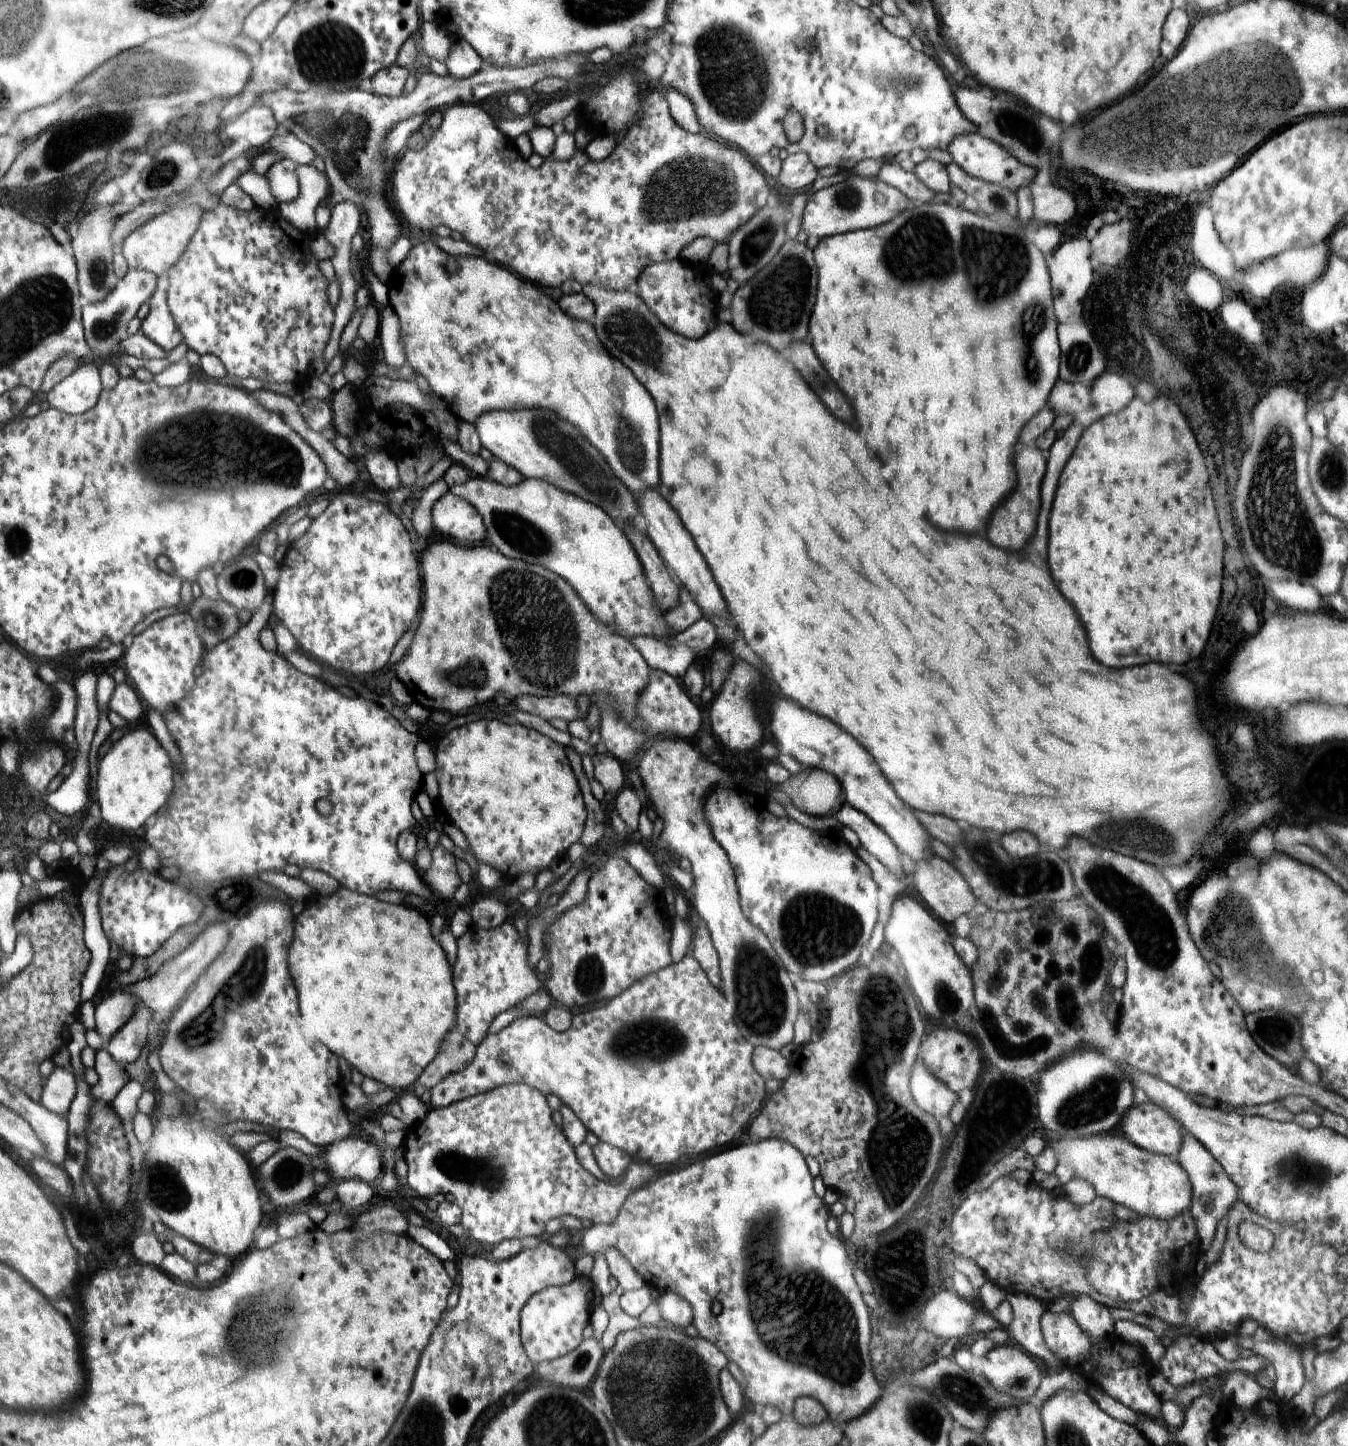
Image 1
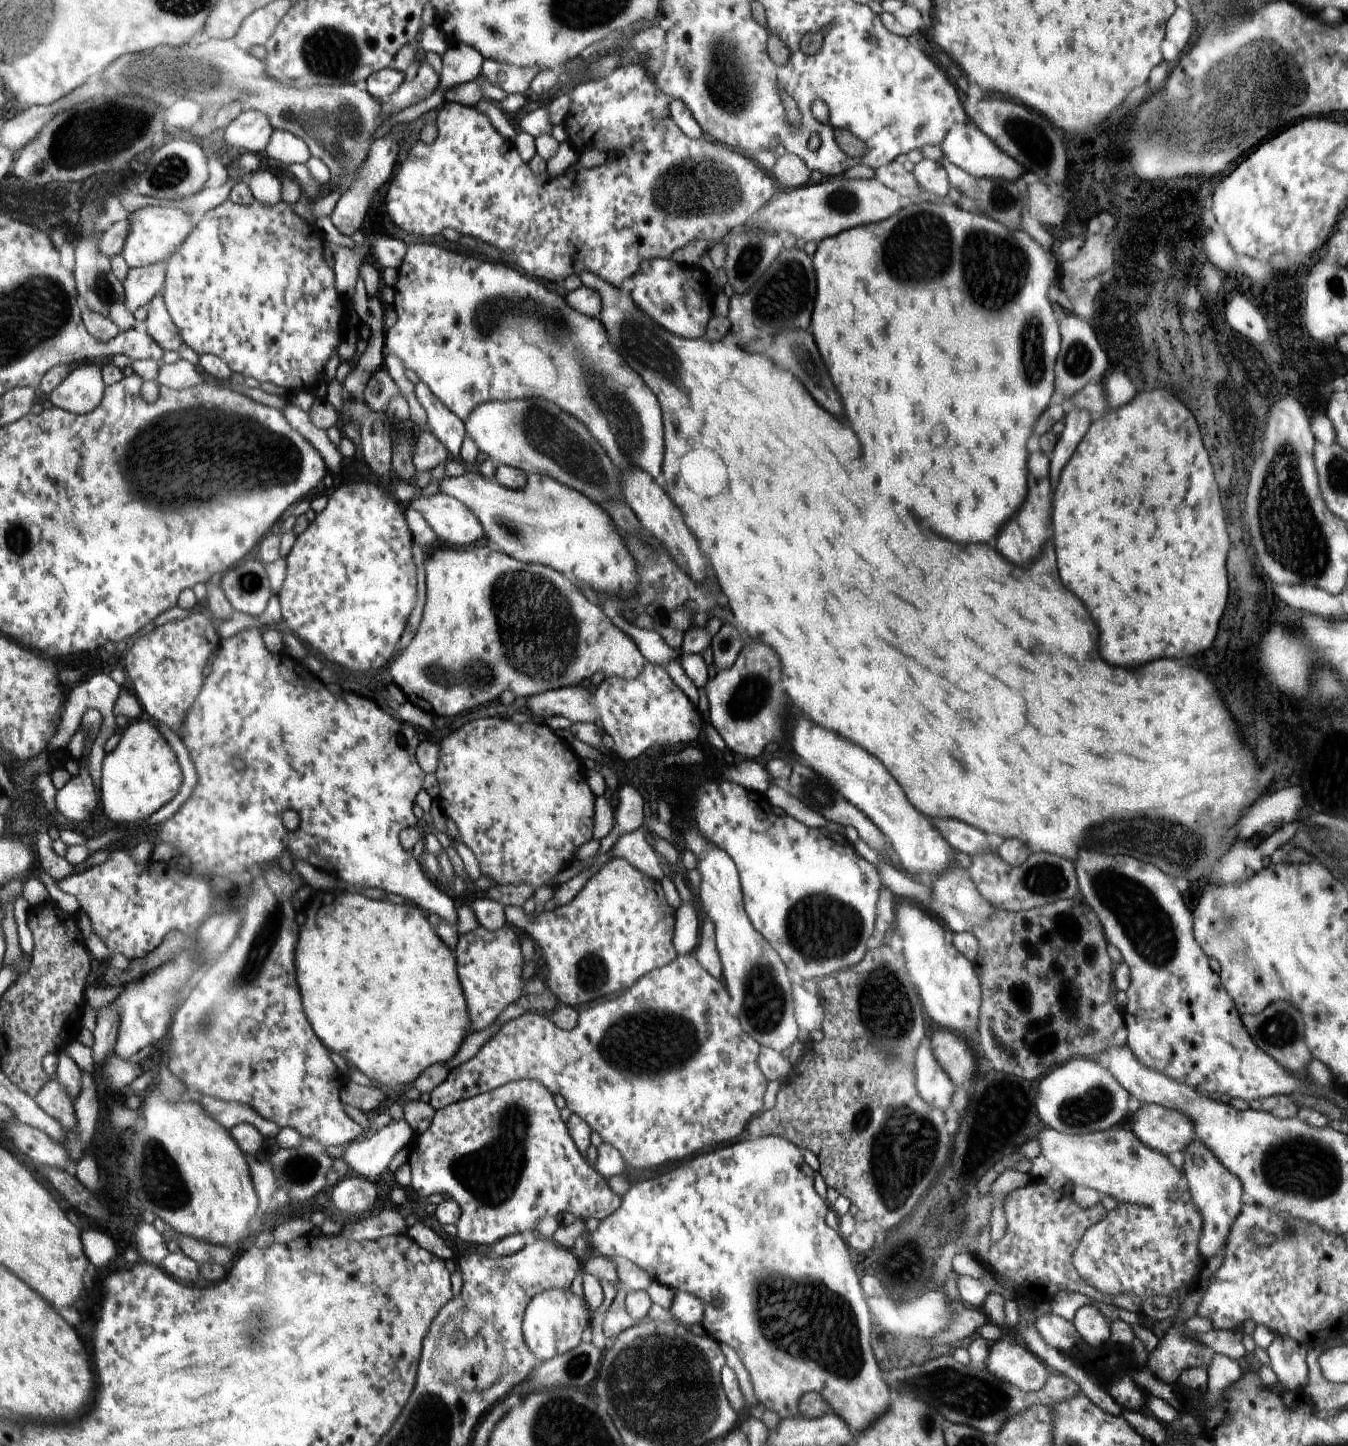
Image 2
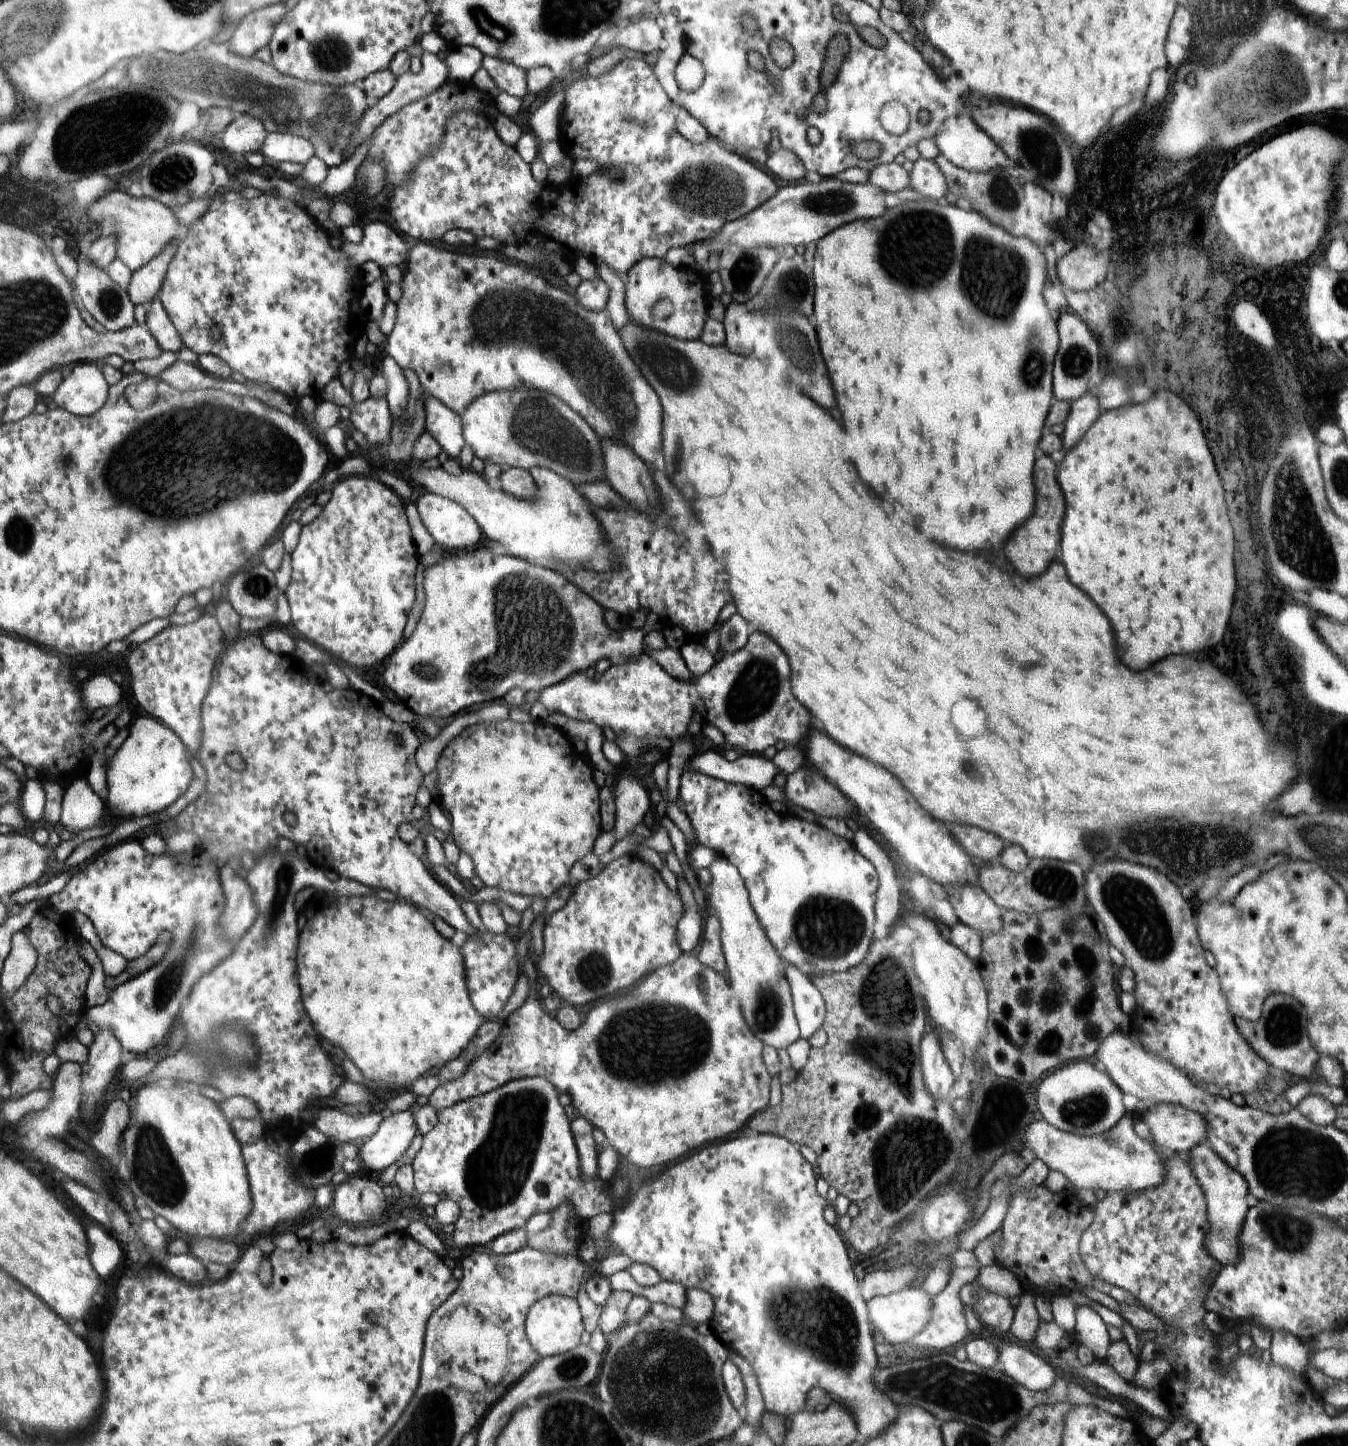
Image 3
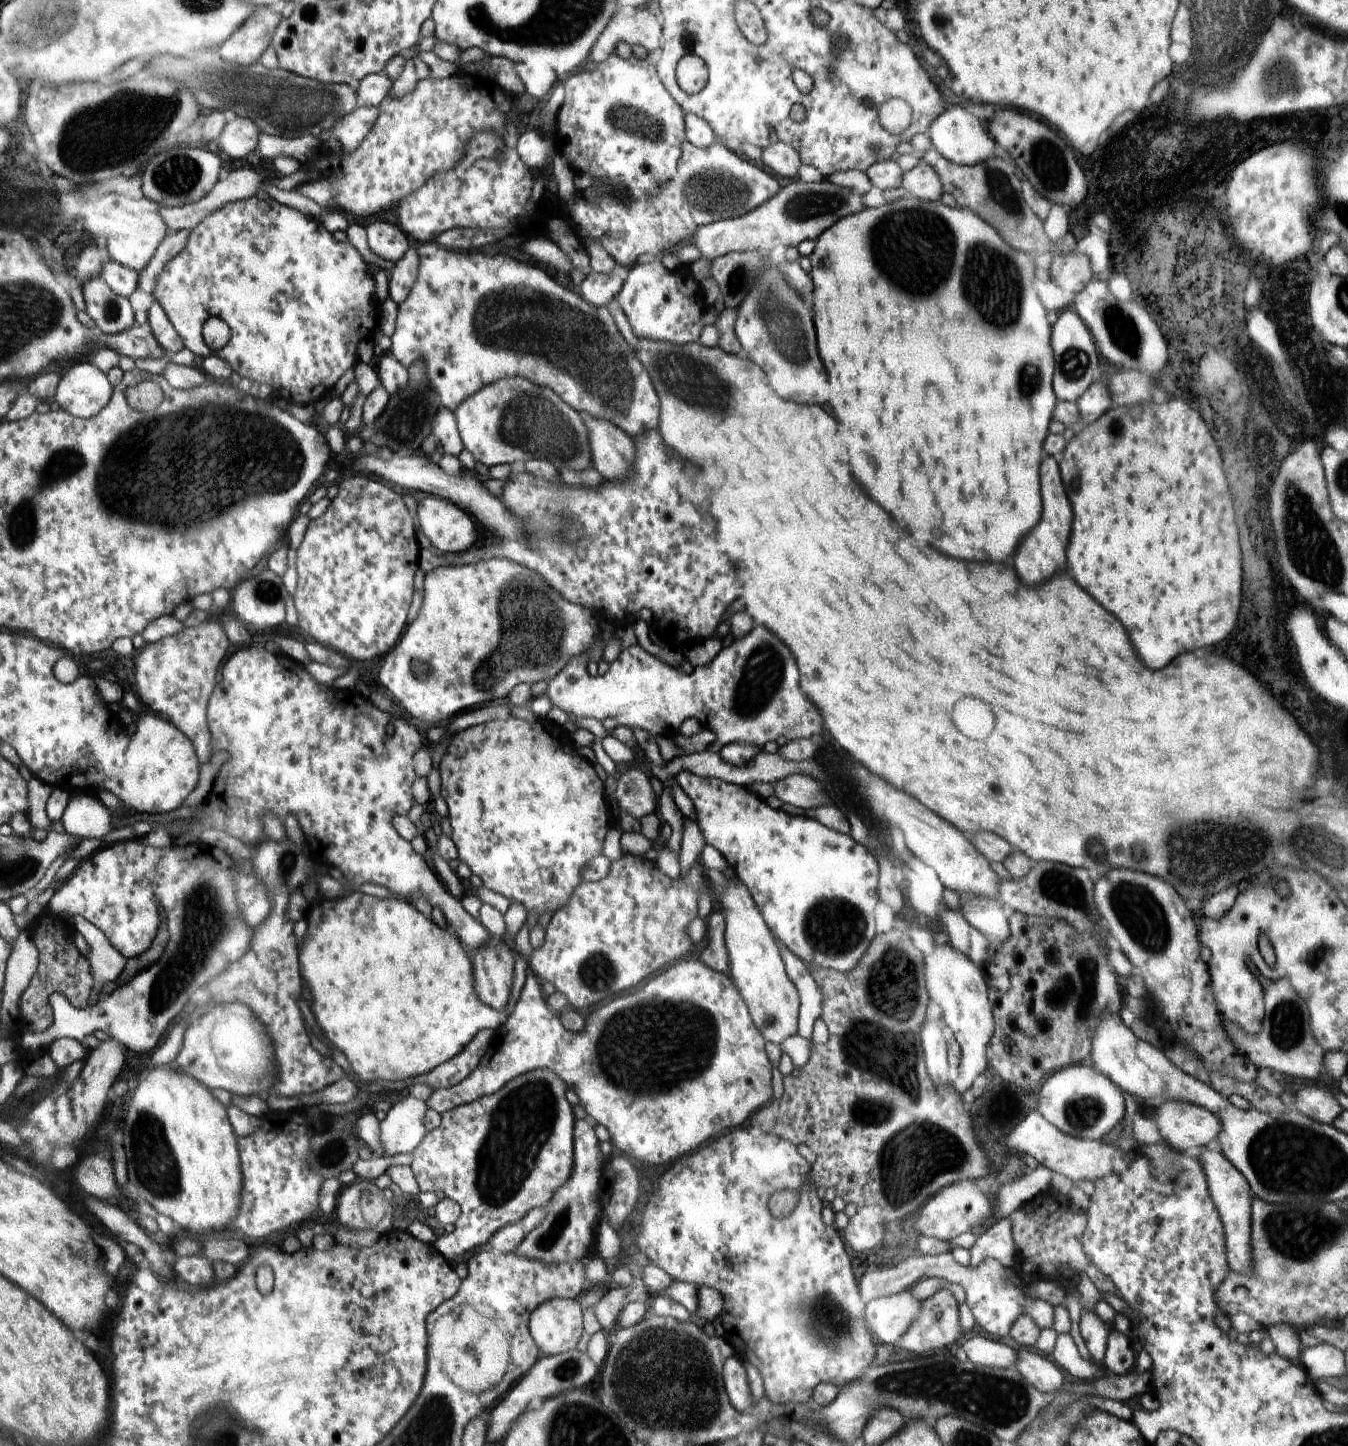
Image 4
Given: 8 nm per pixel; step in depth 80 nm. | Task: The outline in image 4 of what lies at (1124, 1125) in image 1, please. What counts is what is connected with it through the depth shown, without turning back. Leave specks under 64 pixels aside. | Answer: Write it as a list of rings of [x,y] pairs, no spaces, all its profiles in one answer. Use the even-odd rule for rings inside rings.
[[[1167,1100],[1155,1108],[1155,1119],[1162,1140],[1179,1153],[1196,1158],[1208,1142],[1215,1140],[1220,1130],[1219,1117],[1204,1107],[1177,1100]]]

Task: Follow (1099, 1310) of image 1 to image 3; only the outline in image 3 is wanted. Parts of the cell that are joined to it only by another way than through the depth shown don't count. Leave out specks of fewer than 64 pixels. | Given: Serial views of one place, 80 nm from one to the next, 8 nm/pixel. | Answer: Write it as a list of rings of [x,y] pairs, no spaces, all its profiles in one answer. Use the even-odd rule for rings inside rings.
[[[1077,1305],[1076,1325],[1072,1337],[1076,1344],[1084,1344],[1096,1357],[1104,1357],[1110,1346],[1109,1327],[1090,1305]]]

